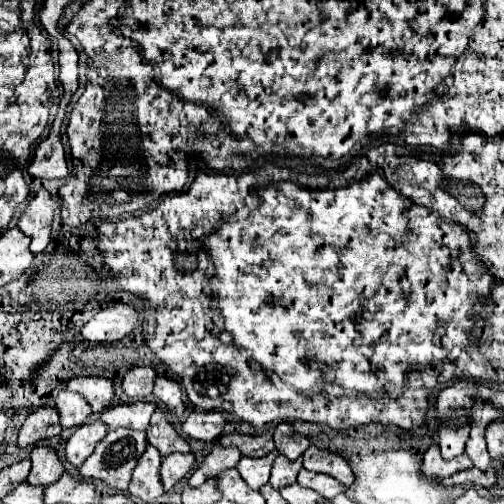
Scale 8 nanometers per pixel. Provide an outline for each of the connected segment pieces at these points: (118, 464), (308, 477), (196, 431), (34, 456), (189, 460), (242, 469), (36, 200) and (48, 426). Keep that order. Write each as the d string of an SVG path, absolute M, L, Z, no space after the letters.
M109 431L95 447L95 451L85 459L79 475L85 481L99 479L113 489L127 491L133 467L145 447L145 433L141 431Z
M305 469L299 471L297 483L317 491L325 499L333 499L335 495L345 491L345 487L341 487L341 483L337 483L337 479L329 479L327 475L317 475L317 473L311 473L311 471L305 471Z
M191 413L183 423L183 433L195 441L213 441L223 434L226 420L220 413Z
M33 447L31 455L31 471L27 475L27 483L29 485L41 485L41 487L47 487L51 483L55 483L63 473L63 465L55 453L55 449L51 447Z
M173 453L169 457L163 457L161 461L161 483L163 489L169 491L177 481L181 481L183 477L187 477L187 473L191 471L195 463L195 455L193 453Z
M277 451L269 453L269 457L261 457L261 459L251 459L251 457L241 457L241 461L237 463L237 471L241 473L243 481L251 487L251 489L259 489L261 485L265 485L269 481L271 475L271 465L277 457Z
M39 191L21 213L17 227L31 237L31 253L41 253L51 243L51 221L55 215L57 203L49 195L49 191Z
M41 407L35 409L19 429L17 437L17 447L31 447L37 445L43 439L55 437L61 433L61 425L57 419L57 409L55 407Z

